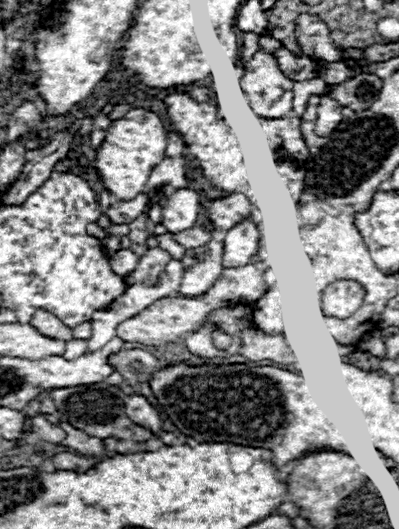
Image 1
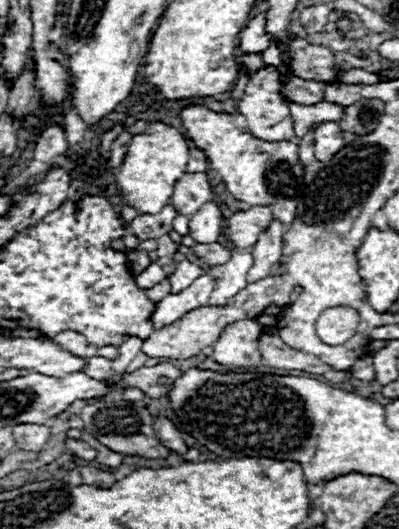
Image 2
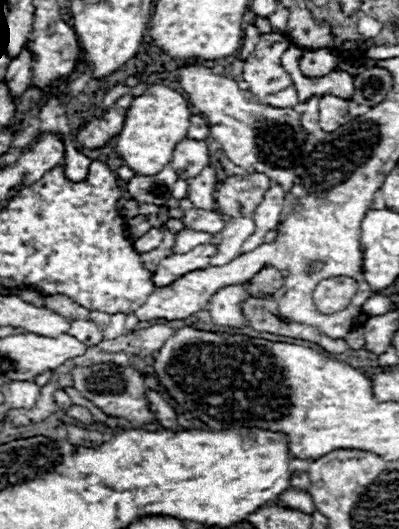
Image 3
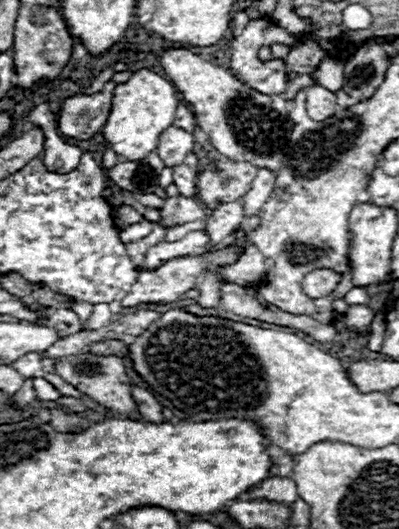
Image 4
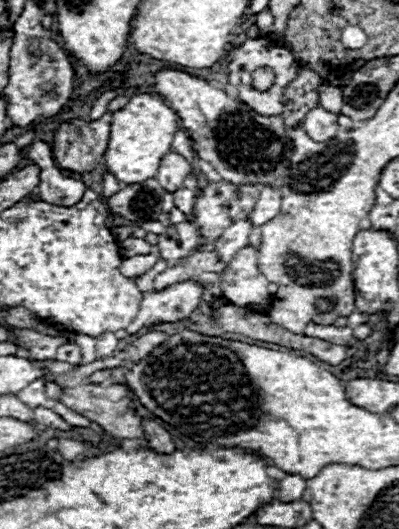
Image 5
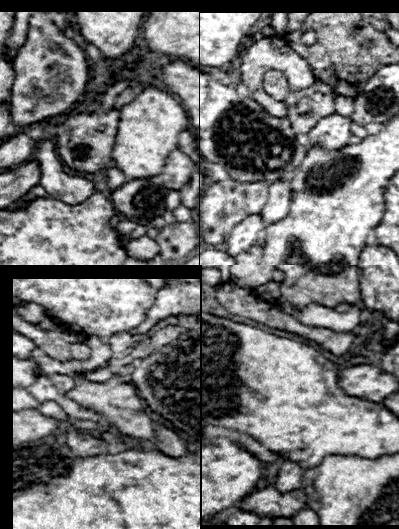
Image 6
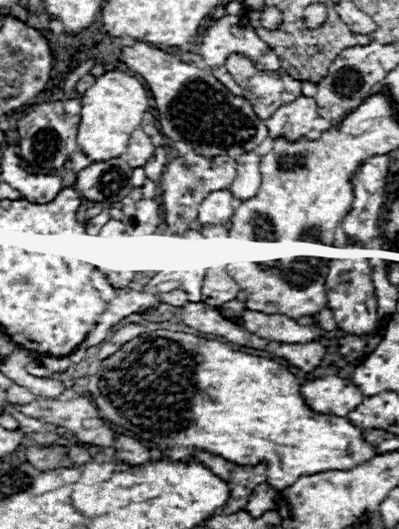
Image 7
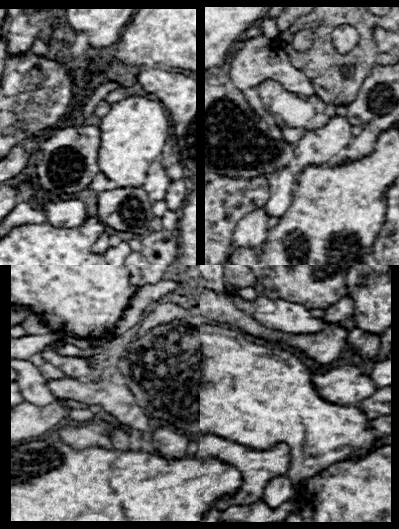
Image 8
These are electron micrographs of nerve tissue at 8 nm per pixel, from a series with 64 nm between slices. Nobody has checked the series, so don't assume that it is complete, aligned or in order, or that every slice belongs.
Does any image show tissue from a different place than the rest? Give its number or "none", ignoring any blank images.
none

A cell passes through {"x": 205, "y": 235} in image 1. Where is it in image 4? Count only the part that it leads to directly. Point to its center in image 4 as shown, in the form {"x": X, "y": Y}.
{"x": 177, "y": 211}

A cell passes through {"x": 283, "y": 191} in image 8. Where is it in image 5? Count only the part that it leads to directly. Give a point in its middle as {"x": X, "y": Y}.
{"x": 270, "y": 201}

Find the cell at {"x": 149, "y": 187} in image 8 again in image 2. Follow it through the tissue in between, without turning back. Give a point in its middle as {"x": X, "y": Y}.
{"x": 194, "y": 190}

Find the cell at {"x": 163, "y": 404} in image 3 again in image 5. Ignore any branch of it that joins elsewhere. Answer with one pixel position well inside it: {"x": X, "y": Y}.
{"x": 159, "y": 439}

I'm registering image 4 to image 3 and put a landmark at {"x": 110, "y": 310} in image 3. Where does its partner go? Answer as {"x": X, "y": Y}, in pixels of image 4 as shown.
{"x": 96, "y": 298}

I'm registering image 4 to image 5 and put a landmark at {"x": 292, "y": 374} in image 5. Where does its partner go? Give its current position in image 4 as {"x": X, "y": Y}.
{"x": 283, "y": 352}

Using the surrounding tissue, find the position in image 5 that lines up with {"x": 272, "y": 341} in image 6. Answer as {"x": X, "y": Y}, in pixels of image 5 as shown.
{"x": 268, "y": 355}

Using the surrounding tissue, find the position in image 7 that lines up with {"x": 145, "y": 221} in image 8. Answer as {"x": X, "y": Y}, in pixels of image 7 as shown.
{"x": 123, "y": 190}

